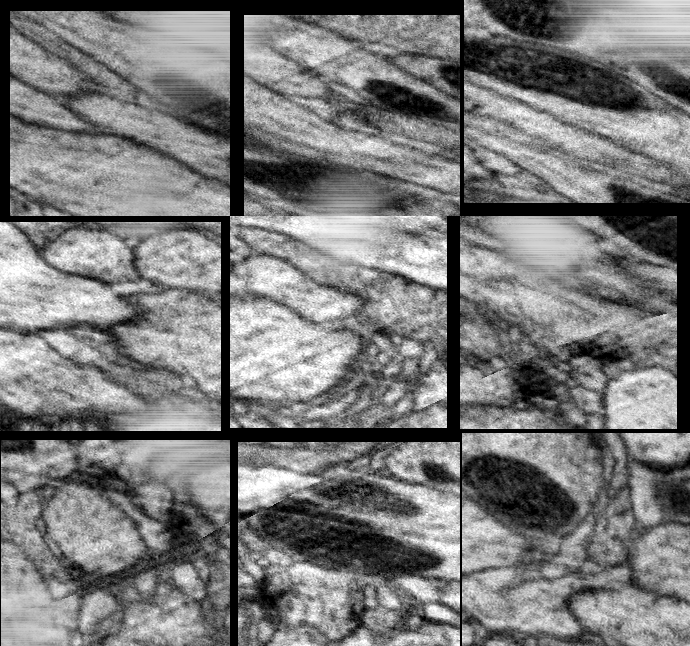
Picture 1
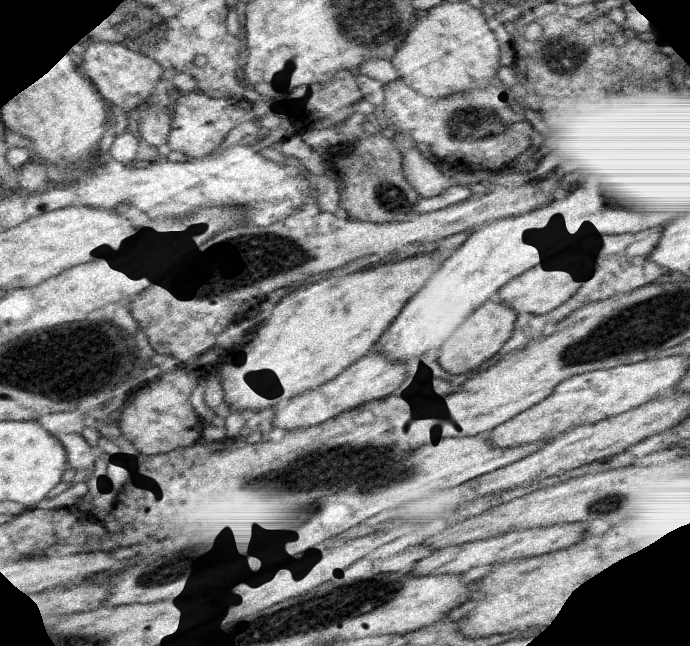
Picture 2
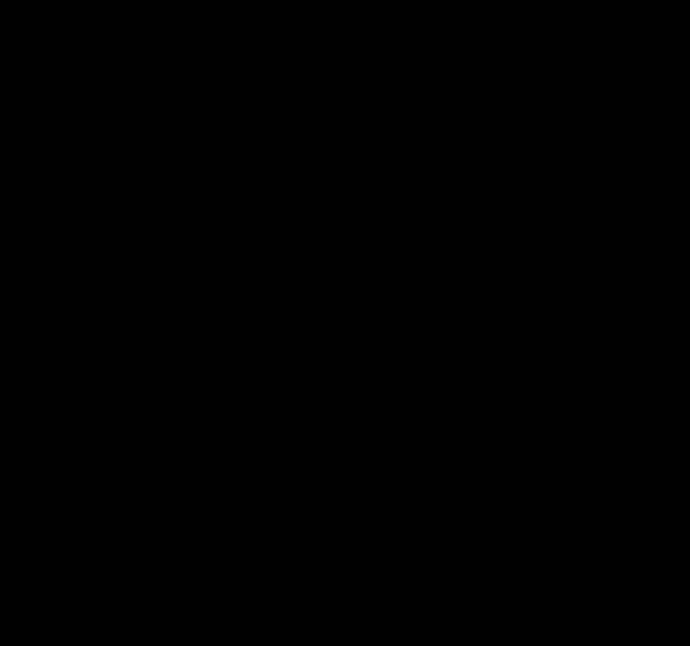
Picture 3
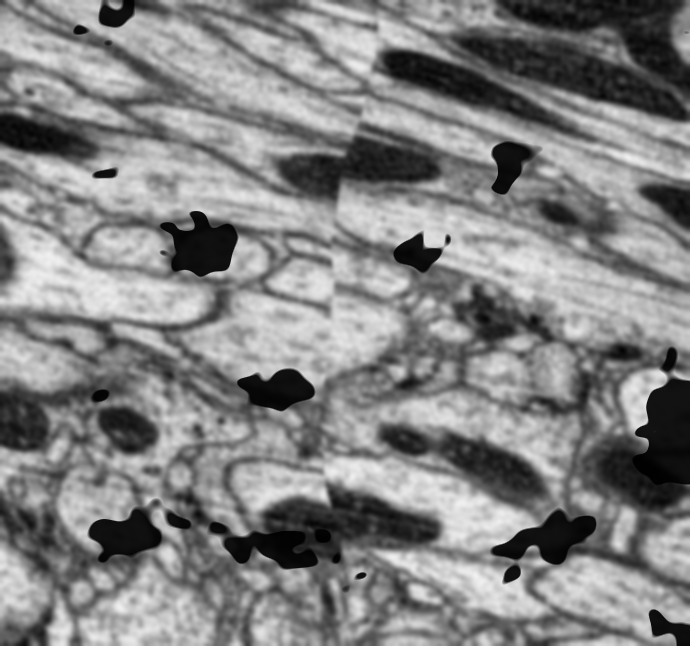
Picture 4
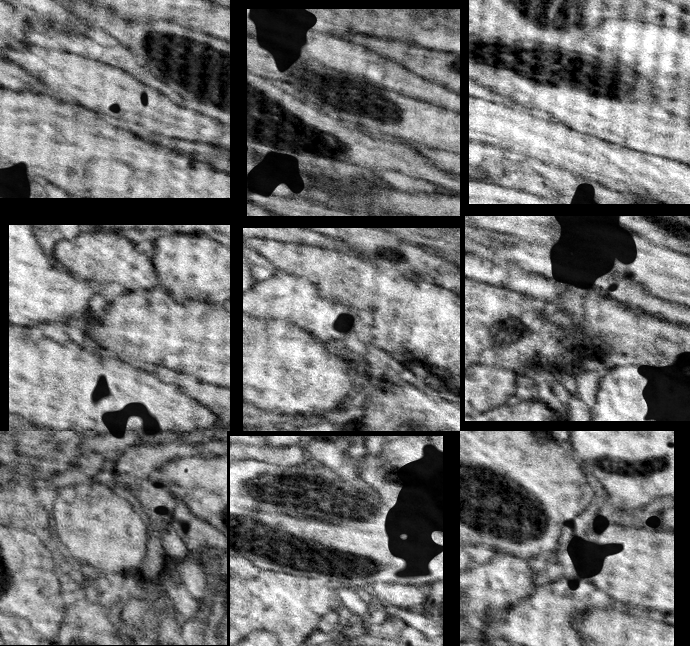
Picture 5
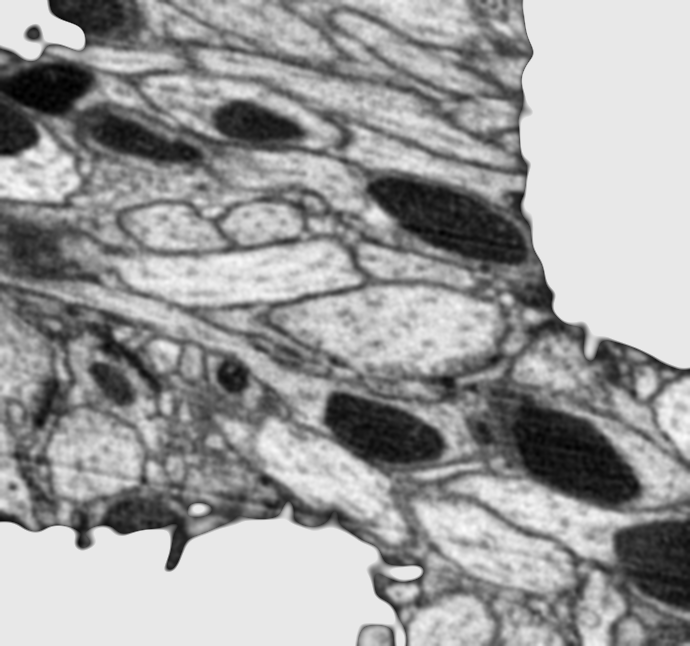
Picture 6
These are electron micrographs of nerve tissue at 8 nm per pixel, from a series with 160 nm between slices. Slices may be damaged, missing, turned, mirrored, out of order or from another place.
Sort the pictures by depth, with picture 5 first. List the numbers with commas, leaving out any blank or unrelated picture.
5, 1, 4, 2, 6

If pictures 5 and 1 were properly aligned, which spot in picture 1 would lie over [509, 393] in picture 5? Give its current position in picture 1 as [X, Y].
[503, 396]

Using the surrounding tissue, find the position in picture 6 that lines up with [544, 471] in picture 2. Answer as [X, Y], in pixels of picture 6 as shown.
[281, 83]

